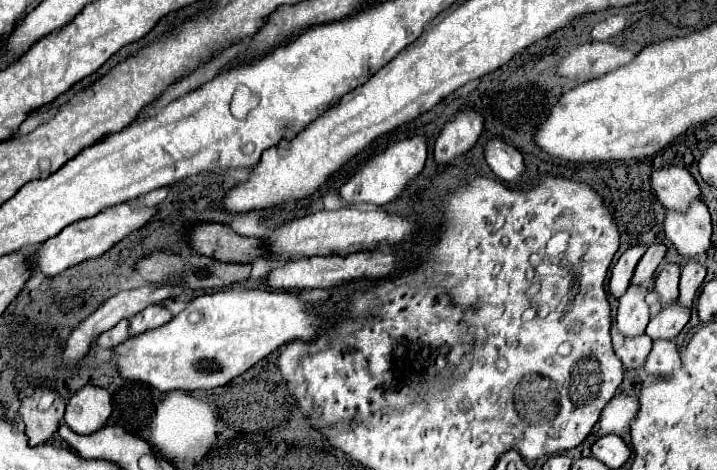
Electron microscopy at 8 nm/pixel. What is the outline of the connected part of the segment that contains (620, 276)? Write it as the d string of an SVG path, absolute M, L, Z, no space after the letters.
M630 246L614 264L612 268L612 276L610 276L610 292L612 296L620 298L624 294L624 290L630 286L630 278L634 274L634 268L638 264L638 260L642 258L642 254L646 252L646 246Z

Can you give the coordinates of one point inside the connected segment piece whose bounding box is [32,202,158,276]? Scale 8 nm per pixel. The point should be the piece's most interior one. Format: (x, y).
(89, 238)

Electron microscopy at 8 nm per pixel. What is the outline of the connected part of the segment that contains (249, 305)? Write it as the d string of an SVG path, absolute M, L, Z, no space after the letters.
M224 288L214 294L202 294L194 298L178 316L174 316L168 324L148 330L144 334L132 336L120 346L112 350L116 356L116 372L124 380L138 380L154 386L160 392L170 390L210 390L216 386L224 386L232 378L240 376L248 368L252 368L258 360L266 358L278 346L292 340L310 340L320 326L320 318L314 316L306 304L288 292L282 290L240 290L240 288Z

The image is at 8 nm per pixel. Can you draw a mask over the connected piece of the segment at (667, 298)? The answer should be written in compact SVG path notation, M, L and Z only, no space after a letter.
M664 262L656 276L656 290L660 292L660 304L666 306L678 298L678 280L680 280L680 266Z

